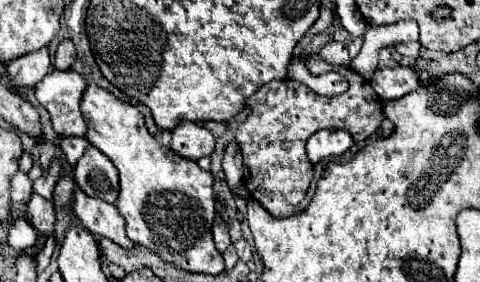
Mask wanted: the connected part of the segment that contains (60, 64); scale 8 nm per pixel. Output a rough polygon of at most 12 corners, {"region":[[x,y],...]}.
{"region":[[70,39],[56,49],[56,69],[66,71],[76,61],[76,49]]}

